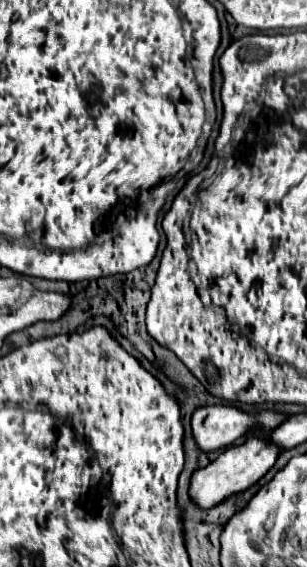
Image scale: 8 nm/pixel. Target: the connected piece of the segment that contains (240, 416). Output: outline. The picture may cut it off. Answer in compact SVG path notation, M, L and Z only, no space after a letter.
M205 405L193 413L191 427L199 451L211 453L229 447L233 441L237 441L247 431L253 431L255 427L271 431L281 421L283 417L271 411L263 411L253 417L233 405Z

